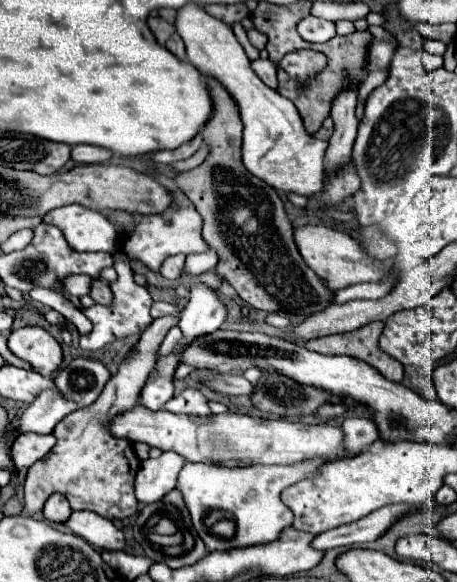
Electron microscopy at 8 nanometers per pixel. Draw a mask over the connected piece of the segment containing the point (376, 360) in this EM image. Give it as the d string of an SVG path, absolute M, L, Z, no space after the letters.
M372 321L360 329L340 333L340 335L328 335L322 339L314 339L308 343L302 343L302 347L322 353L322 355L348 355L356 357L360 361L366 361L370 367L374 367L380 375L384 375L388 381L400 383L404 377L404 367L398 365L396 359L388 357L380 351L378 339L384 329L382 321Z

